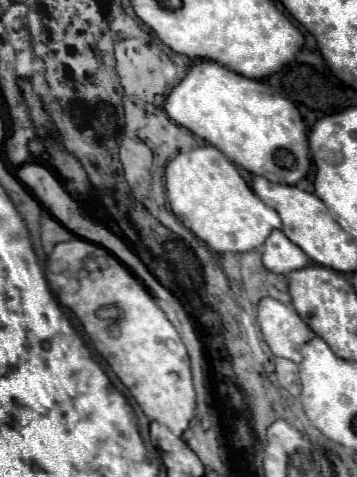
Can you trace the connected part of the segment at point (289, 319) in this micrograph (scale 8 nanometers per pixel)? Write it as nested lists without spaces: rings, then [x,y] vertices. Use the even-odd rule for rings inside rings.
[[[263,299],[257,307],[259,327],[275,357],[285,357],[301,363],[301,345],[315,337],[297,311],[277,299]]]

